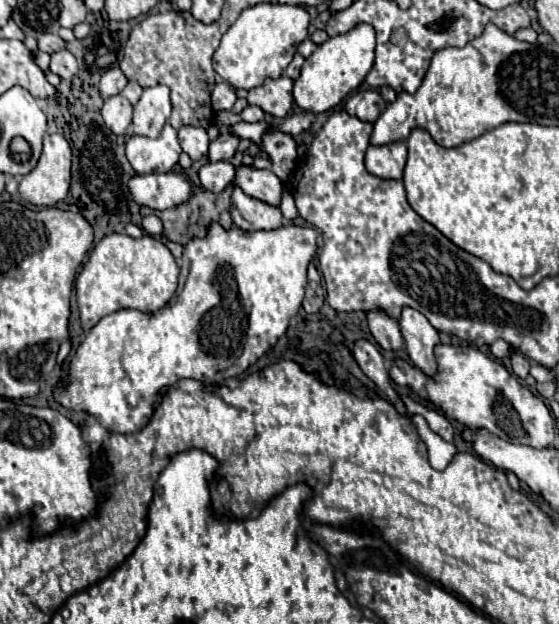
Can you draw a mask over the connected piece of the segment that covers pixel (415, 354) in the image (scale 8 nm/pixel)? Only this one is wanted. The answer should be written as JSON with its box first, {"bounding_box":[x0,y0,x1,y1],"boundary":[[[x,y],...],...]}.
{"bounding_box":[400,308,440,376],"boundary":[[[402,308],[400,314],[400,330],[406,344],[406,352],[410,360],[428,376],[436,372],[434,346],[440,342],[436,328],[414,308]]]}

